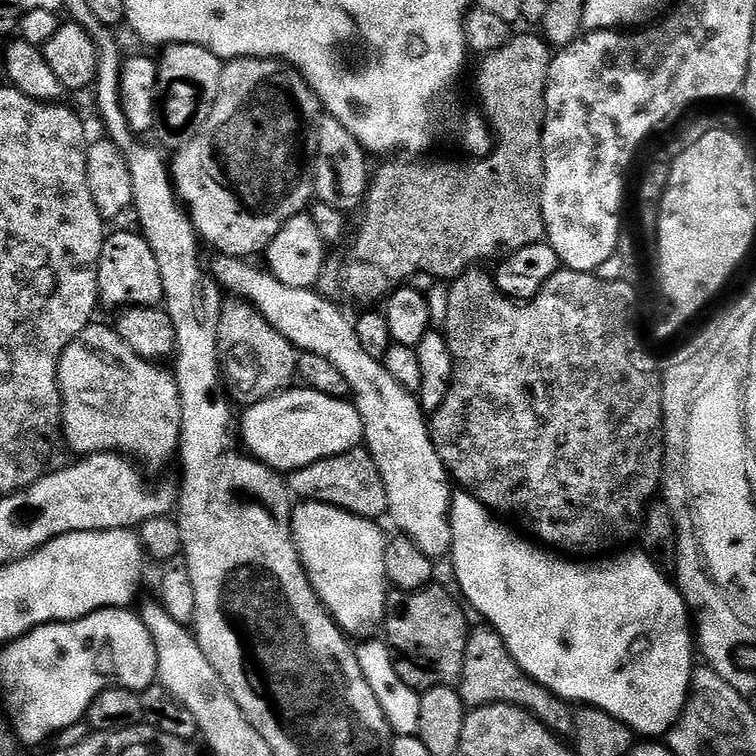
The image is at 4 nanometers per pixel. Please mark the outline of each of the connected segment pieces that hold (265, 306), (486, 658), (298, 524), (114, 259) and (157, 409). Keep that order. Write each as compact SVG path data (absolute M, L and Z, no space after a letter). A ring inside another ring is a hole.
M217 255L215 259L213 264L211 261L210 271L225 293L253 304L264 315L266 322L270 322L270 326L274 326L274 330L281 332L297 350L313 352L321 358L327 358L345 376L351 403L355 404L362 418L364 444L368 453L374 458L382 474L382 482L386 486L387 515L392 516L393 522L400 527L397 529L403 535L409 536L416 543L418 550L433 558L447 557L452 551L452 531L448 521L448 511L452 508L454 488L450 483L448 469L444 467L442 458L438 458L434 450L430 424L424 409L420 407L419 399L402 386L398 386L398 382L390 378L381 361L370 358L370 354L362 350L355 323L351 319L347 320L326 297L319 296L319 291L311 288L294 290L294 286L282 286L282 282L278 282L278 278L274 278L271 272L263 267L255 268L252 262L244 258Z
M473 627L466 642L466 658L462 662L462 678L458 685L465 709L471 710L491 704L518 706L537 716L557 736L571 737L573 709L546 686L525 674L522 666L518 666L518 662L510 654L502 637L492 627L483 627Z
M300 502L292 510L292 541L304 572L336 624L349 637L372 638L383 625L390 585L386 574L388 540L381 525L325 504Z
M139 231L116 232L107 237L98 262L98 294L103 307L123 310L129 306L157 307L163 301L162 270L150 250L150 242Z
M93 322L89 324L86 330L82 330L82 334L78 334L78 338L74 338L74 342L70 342L70 346L66 346L66 350L62 354L60 365L58 366L58 378L60 379L60 401L64 407L62 440L63 443L68 443L77 452L75 454L77 457L93 456L95 452L114 452L131 458L137 465L147 469L149 473L151 473L150 471L162 471L171 460L173 463L180 447L180 431L182 430L182 402L178 398L175 375L169 369L167 372L164 366L159 363L144 360L138 354L134 354L134 350L130 350L130 346L126 346L126 342L122 342L122 338L116 332L115 327L108 325L107 328L104 324Z

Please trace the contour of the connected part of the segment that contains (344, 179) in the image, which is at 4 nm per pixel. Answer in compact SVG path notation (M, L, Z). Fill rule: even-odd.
M325 115L320 122L320 150L316 153L316 191L315 199L326 206L334 206L334 210L345 214L363 205L368 195L370 168L368 172L369 153L365 152L354 134L342 126L334 117Z

